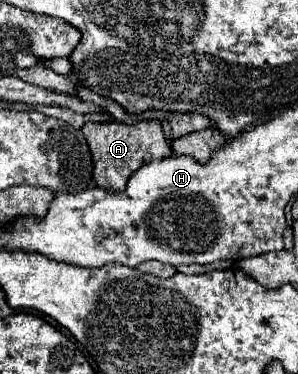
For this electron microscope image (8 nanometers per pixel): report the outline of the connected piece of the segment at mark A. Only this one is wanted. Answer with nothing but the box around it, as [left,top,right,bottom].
[83,121,173,193]

